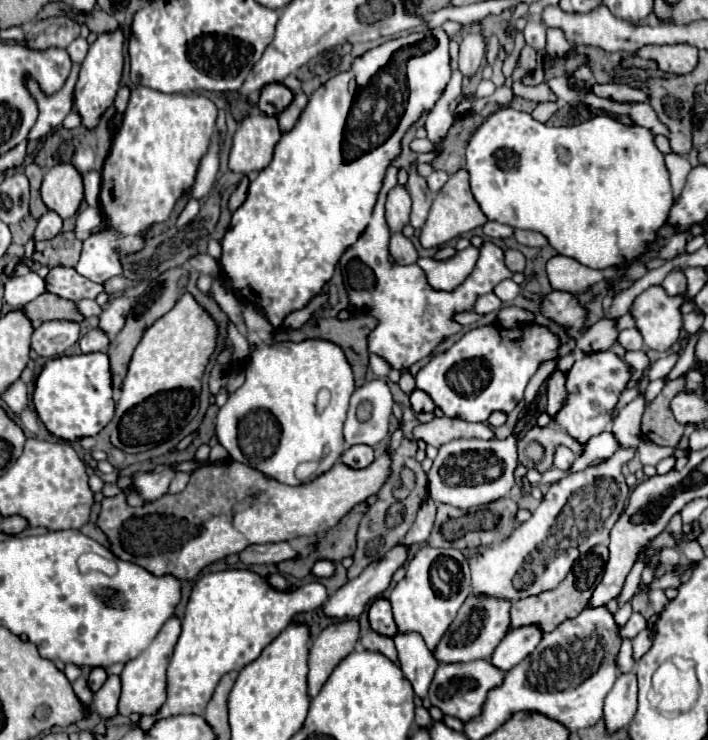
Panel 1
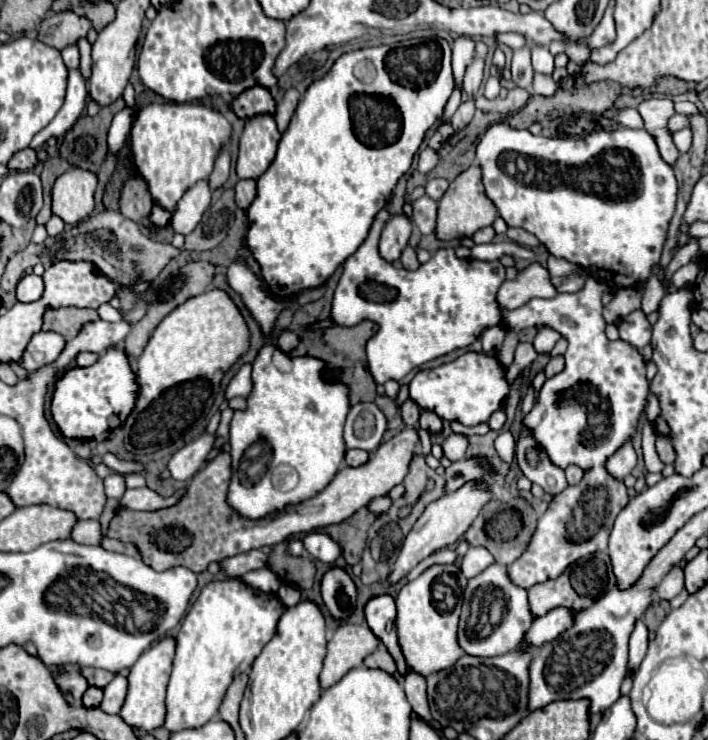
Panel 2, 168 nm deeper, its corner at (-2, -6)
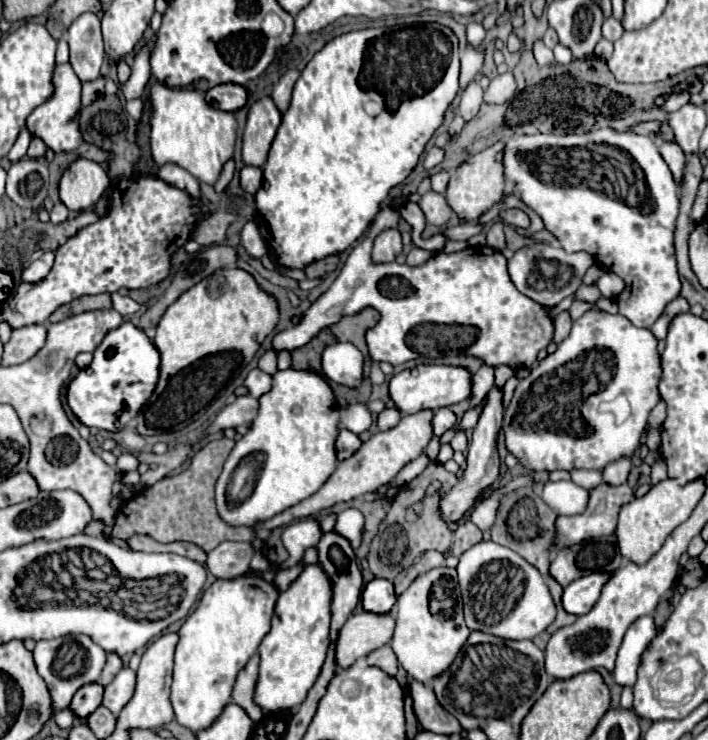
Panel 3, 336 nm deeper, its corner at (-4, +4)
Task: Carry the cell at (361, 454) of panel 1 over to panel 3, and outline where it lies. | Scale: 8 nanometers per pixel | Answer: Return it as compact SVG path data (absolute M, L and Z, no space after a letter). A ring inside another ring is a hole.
M341 430L337 440L335 440L335 448L337 448L337 458L345 460L349 456L353 456L359 448L361 448L361 438L349 430Z

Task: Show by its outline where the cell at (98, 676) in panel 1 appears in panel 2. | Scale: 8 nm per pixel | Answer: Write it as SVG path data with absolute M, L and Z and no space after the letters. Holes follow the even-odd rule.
M89 686L87 692L83 694L83 706L87 708L97 708L103 700L103 690L97 688L97 686Z

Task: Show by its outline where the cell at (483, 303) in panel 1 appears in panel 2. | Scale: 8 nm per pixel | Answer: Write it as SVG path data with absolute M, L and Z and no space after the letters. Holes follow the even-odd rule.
M539 262L529 264L519 270L513 280L505 280L499 288L497 302L503 310L515 310L527 304L531 298L553 298L557 296L557 288L551 282L549 270Z

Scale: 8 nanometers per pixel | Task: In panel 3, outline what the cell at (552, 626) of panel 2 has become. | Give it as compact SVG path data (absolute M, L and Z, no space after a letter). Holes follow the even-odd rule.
M593 572L593 576L583 576L581 580L575 580L573 584L569 584L561 596L565 612L575 614L575 616L589 612L593 604L597 602L597 596L607 578L609 574L605 572Z

